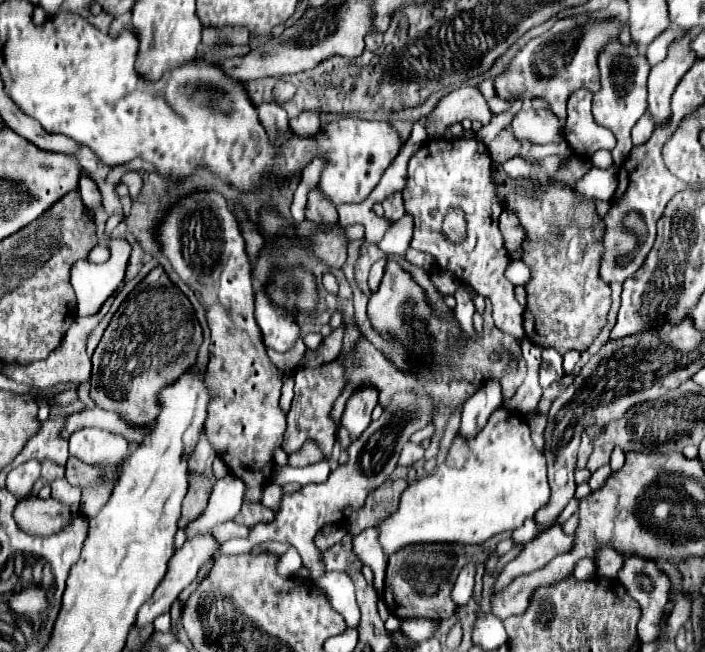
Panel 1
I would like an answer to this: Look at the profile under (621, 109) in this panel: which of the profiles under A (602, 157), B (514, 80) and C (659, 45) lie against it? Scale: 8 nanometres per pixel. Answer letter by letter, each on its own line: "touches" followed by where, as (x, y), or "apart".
A: touches (612, 158)
B: touches (597, 64)
C: touches (646, 57)

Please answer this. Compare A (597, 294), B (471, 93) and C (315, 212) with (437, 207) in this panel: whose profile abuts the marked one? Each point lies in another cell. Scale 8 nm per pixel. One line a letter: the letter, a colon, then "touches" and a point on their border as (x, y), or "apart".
A: touches (496, 187)
B: touches (437, 138)
C: apart

